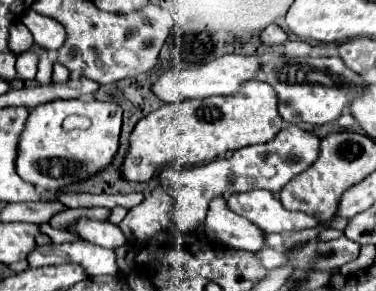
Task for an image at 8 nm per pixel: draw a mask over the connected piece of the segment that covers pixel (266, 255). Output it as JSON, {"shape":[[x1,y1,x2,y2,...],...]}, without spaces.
{"shape":[[264,247,260,251,260,261,264,261,264,267,266,269,274,269,274,267,280,267,284,265,288,259,288,255,284,255,282,251,276,251,276,249,270,249,270,247]]}

